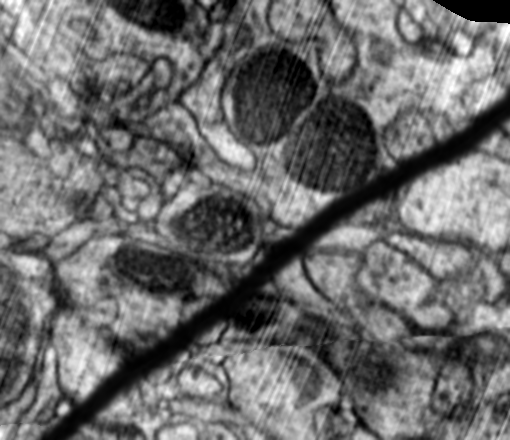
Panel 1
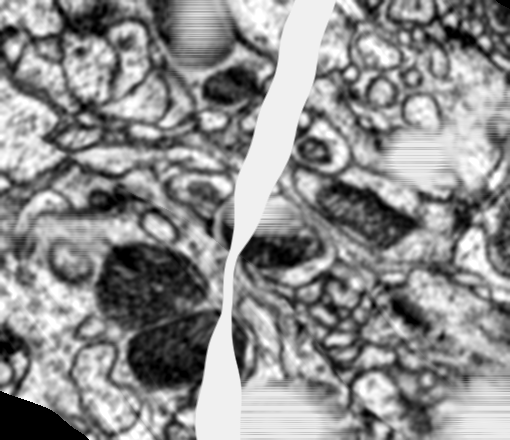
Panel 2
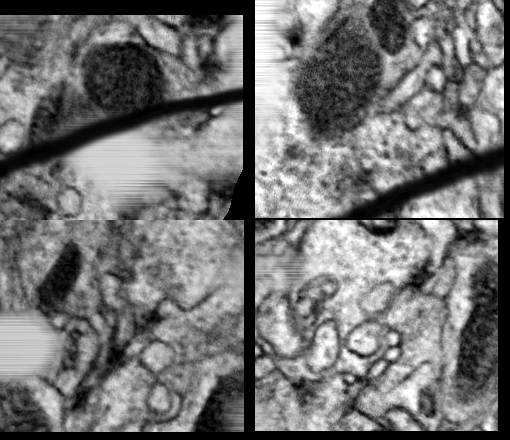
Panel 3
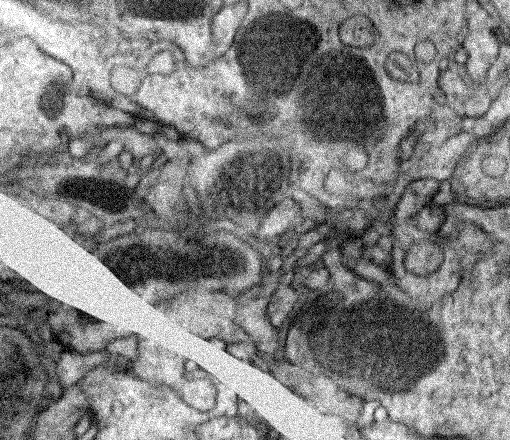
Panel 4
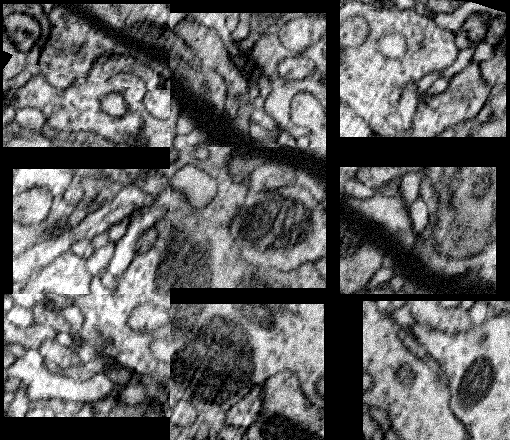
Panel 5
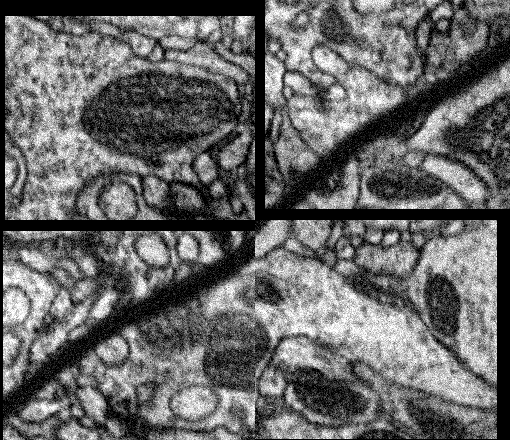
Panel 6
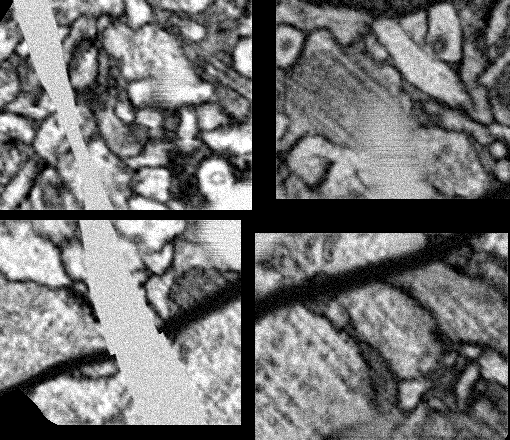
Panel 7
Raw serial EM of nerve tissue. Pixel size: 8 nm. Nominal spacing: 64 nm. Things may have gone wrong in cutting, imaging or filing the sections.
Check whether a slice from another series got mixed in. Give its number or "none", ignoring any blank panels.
7

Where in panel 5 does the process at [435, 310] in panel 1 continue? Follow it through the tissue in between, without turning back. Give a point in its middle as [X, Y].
[113, 104]

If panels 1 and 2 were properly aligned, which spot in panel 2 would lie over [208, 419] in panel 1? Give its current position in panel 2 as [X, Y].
[380, 16]

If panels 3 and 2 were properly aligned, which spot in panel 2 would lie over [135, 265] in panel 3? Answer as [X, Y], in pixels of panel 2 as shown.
[407, 383]

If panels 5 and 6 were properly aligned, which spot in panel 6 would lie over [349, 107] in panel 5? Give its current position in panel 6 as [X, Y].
[363, 69]

